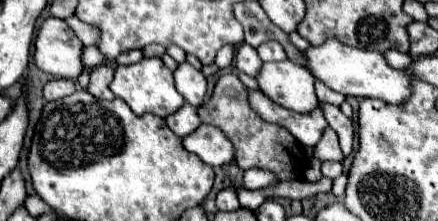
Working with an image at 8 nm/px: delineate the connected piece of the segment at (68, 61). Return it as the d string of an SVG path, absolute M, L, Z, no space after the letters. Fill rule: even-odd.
M48 17L36 37L34 61L42 71L48 71L54 77L76 79L86 69L82 51L82 41L66 25L66 21Z

